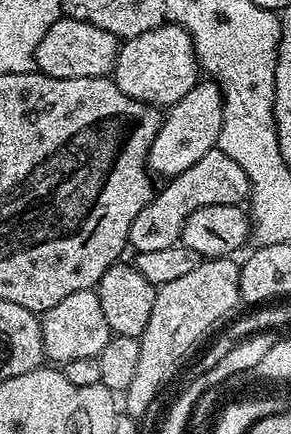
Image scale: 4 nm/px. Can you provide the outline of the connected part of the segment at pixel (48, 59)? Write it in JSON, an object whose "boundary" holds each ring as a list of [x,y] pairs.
{"boundary":[[[61,17],[46,29],[46,37],[38,41],[35,70],[50,77],[108,77],[113,74],[121,40],[98,25]]]}

